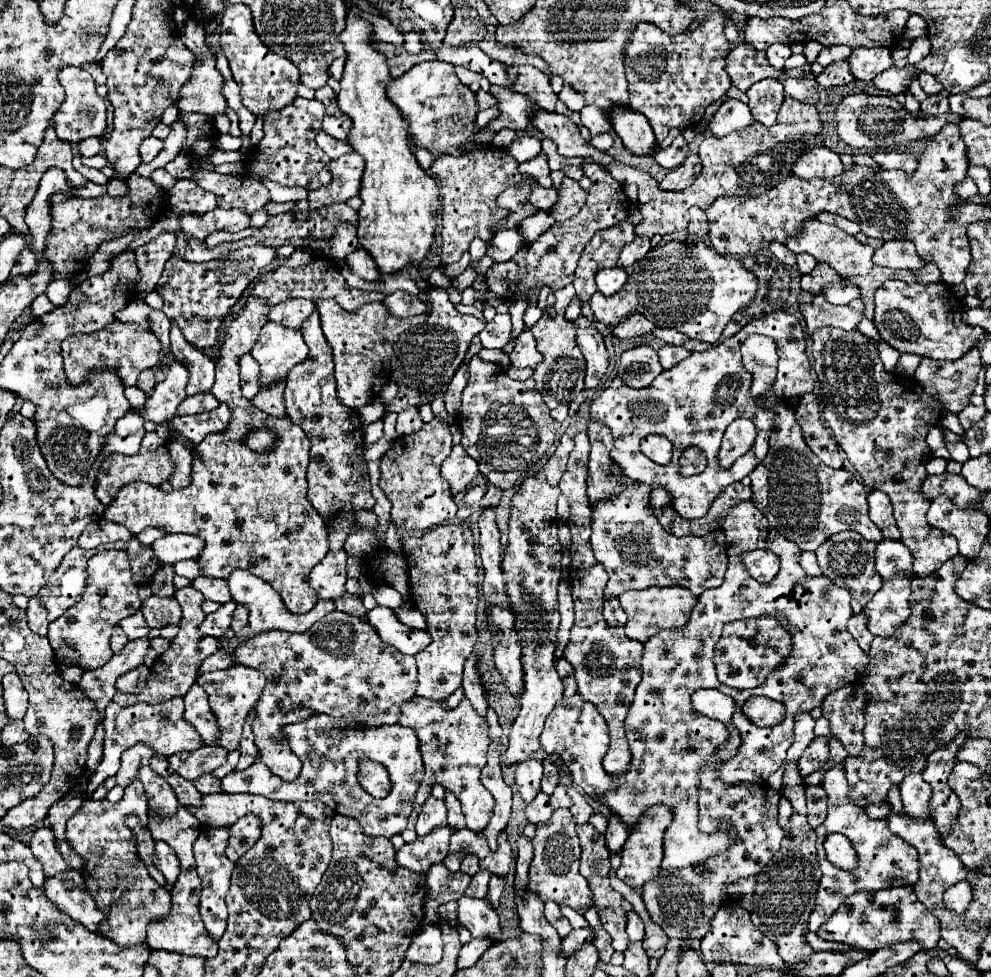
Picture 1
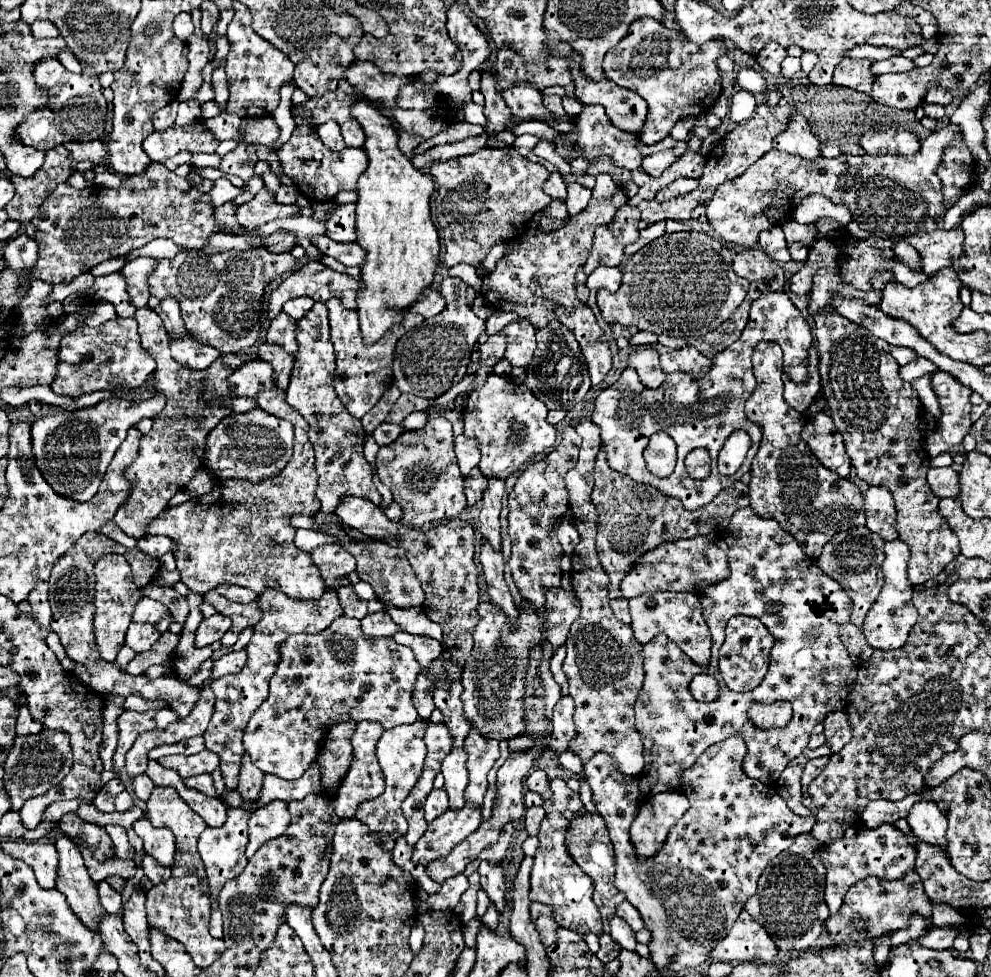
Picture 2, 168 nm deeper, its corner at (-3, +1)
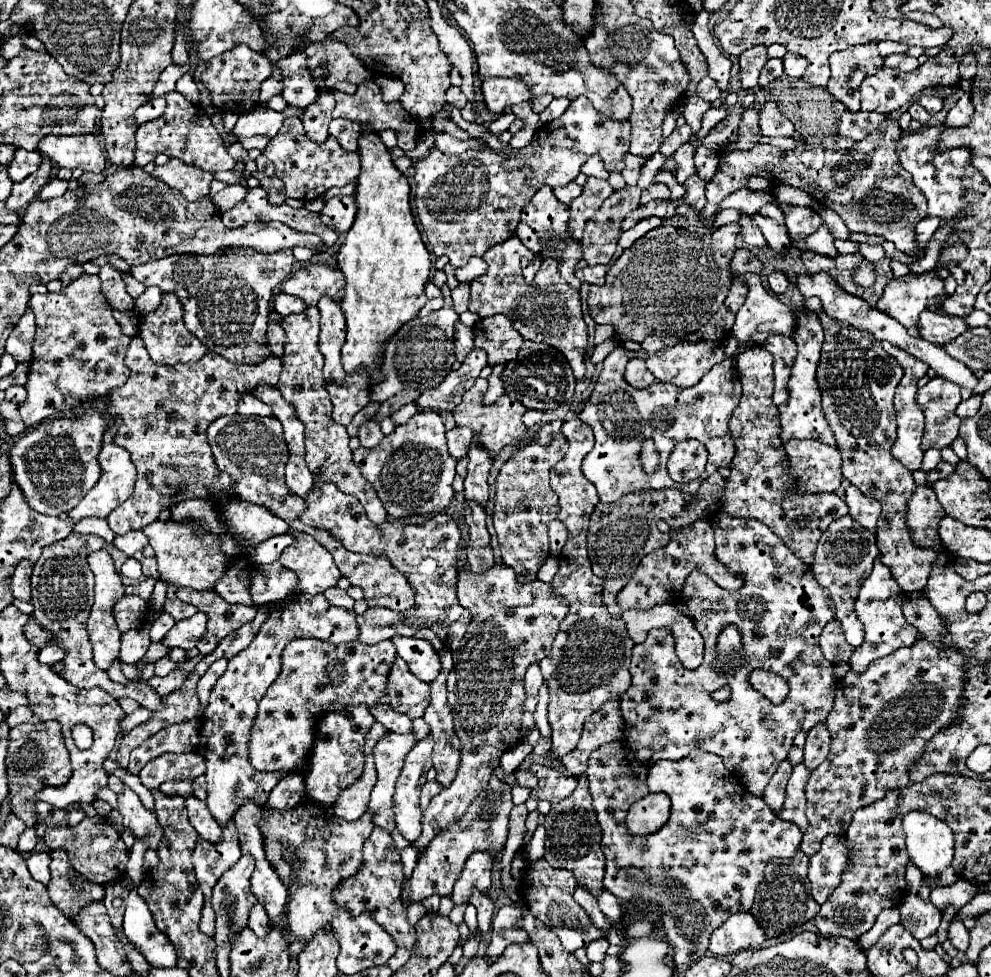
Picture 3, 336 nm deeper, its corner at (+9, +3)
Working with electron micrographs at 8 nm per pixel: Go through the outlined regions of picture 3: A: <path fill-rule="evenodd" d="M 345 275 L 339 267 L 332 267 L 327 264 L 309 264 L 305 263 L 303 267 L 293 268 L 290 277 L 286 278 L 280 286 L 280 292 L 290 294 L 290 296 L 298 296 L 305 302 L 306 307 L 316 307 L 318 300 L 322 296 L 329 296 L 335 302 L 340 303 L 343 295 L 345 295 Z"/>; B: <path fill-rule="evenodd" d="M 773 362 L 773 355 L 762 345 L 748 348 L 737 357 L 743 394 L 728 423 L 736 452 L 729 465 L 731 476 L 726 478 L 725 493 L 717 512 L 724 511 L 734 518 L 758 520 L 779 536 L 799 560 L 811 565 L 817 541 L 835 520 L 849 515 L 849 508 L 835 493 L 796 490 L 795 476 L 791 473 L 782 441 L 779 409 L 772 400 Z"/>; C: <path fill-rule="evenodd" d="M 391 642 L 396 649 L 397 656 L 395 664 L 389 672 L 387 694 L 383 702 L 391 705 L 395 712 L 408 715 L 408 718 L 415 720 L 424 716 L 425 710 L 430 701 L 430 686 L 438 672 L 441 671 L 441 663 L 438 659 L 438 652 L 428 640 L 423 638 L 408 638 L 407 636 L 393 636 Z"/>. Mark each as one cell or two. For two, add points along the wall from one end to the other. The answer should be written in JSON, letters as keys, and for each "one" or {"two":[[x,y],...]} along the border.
{"A":"one","B":"one","C":{"two":[[397,655],[404,661],[410,671],[427,683]]}}

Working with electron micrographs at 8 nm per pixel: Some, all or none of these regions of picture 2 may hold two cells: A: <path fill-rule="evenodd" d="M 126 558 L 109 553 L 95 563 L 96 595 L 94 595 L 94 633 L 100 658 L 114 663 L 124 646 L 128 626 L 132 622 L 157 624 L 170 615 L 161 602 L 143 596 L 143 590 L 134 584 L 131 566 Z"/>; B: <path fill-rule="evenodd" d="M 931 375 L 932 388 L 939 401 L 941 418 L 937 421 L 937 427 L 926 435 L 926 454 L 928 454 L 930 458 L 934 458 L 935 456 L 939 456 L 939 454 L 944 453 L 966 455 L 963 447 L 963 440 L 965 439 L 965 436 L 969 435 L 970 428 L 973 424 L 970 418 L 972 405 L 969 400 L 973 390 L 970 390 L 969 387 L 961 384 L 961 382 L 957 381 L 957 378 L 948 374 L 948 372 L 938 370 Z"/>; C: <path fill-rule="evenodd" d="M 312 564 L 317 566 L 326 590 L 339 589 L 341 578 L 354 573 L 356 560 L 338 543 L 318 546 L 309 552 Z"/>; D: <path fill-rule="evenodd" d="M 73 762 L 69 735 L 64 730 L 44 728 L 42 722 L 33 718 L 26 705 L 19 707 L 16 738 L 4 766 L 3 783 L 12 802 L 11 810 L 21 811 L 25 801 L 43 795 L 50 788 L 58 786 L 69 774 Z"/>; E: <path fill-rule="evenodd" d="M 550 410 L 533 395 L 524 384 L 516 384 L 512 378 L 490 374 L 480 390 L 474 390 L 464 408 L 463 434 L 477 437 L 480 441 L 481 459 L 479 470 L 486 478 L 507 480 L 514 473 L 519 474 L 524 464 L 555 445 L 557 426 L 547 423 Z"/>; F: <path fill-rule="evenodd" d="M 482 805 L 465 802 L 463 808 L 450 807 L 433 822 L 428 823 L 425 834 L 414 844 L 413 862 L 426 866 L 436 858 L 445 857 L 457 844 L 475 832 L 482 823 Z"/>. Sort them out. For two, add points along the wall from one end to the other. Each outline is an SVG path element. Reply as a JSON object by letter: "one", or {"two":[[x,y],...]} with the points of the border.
{"A":{"two":[[142,595],[132,609],[130,615],[132,621]]},"B":"one","C":"one","D":{"two":[[43,726],[37,733],[16,737]]},"E":"one","F":"one"}

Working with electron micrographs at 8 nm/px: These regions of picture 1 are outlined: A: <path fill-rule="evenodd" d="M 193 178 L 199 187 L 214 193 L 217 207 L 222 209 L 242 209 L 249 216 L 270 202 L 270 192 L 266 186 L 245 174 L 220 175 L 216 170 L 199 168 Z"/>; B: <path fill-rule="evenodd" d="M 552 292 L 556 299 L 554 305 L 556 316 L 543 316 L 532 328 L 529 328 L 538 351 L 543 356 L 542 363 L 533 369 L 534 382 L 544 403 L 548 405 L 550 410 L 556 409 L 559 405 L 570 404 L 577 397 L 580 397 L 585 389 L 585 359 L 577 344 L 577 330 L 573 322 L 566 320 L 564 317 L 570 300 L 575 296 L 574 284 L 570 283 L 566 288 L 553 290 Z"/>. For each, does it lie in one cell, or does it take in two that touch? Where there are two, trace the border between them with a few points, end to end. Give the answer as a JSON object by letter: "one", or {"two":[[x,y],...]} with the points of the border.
{"A":"one","B":"one"}

